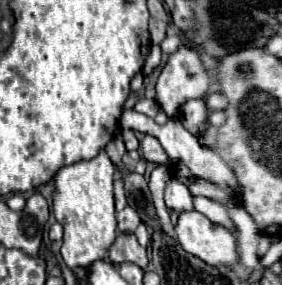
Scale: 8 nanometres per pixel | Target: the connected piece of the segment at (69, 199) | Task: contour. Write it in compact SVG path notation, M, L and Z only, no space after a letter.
M99 151L91 161L79 161L59 169L53 177L53 213L63 227L61 255L67 267L89 267L97 259L107 259L109 247L117 235L115 201L113 201L115 165L105 151Z

